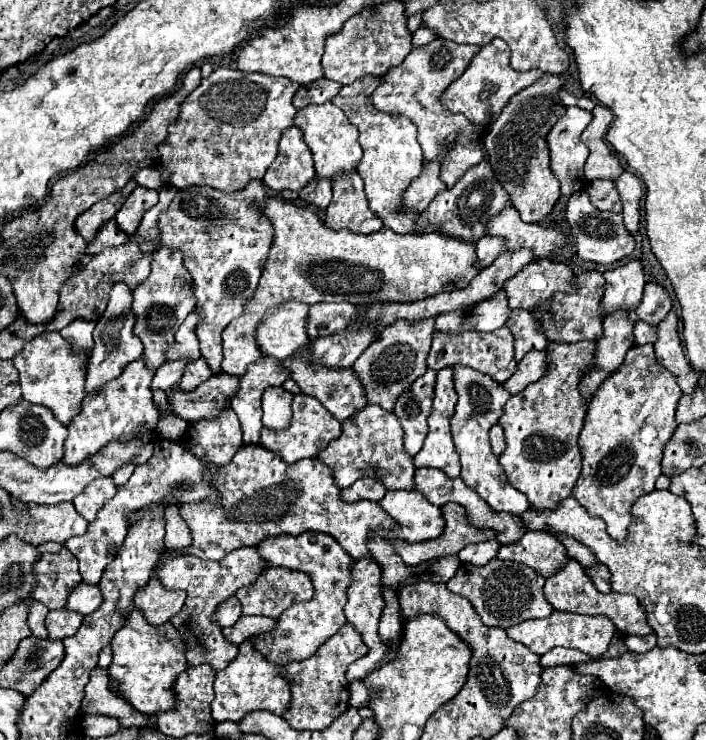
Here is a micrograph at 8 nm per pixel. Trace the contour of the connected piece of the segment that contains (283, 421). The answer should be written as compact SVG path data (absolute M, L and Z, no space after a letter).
M268 387L262 395L262 423L268 429L284 429L290 423L292 393L284 387Z

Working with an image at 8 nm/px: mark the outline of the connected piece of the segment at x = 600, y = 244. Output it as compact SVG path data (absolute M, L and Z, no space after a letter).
M576 191L574 195L570 195L568 207L566 207L566 223L570 225L570 237L572 237L570 243L574 247L574 253L584 261L610 265L610 263L630 255L634 249L634 239L626 231L626 227L622 223L622 215L620 213L602 213L602 211L594 209L586 191Z

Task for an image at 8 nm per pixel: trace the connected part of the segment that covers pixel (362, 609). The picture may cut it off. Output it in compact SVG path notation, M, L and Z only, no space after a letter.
M356 559L356 561L352 561L350 575L352 575L352 583L348 585L348 591L346 591L348 603L344 607L344 613L346 613L348 623L352 623L360 631L360 635L362 635L364 643L368 645L370 653L364 659L358 659L356 663L352 663L352 667L348 667L348 673L346 673L348 681L350 679L364 679L364 675L370 675L372 667L376 667L376 663L380 659L384 659L384 641L378 635L378 621L380 621L380 615L382 615L382 611L386 607L384 597L382 597L380 567L376 565L374 559Z

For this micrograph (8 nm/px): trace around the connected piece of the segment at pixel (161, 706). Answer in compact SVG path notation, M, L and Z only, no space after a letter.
M134 607L124 627L116 631L110 645L114 659L108 667L108 677L118 683L120 695L144 715L172 709L172 705L176 703L172 683L176 675L180 675L188 667L184 659L184 643L180 643L180 633L172 627L172 623L150 625L144 613Z

